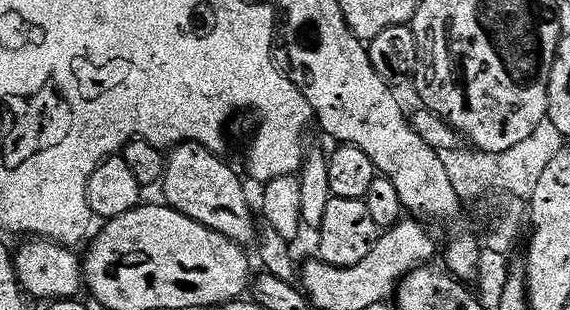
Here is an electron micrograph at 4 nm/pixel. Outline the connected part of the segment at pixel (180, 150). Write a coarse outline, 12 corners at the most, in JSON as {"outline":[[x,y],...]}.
{"outline":[[180,143],[159,190],[179,213],[256,240],[241,179],[216,151]]}

